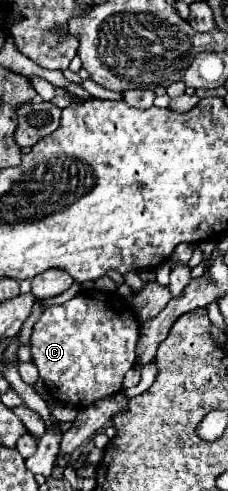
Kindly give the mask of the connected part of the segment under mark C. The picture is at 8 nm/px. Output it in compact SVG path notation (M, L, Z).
M93 289L77 293L63 305L49 305L33 327L29 347L49 393L57 401L67 401L81 409L121 391L123 377L137 359L137 341L139 321L127 301L117 293Z

